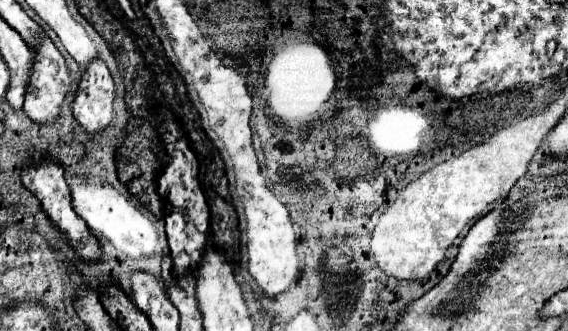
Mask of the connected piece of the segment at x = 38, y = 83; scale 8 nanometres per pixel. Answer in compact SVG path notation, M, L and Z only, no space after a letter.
M43 36L43 44L41 44L39 52L35 54L35 64L31 70L31 80L29 80L29 88L27 88L27 96L25 96L25 106L23 106L25 114L39 126L59 124L61 104L69 92L69 86L71 86L71 78L69 78L69 70L67 70L63 56L53 46L53 42L47 36Z

